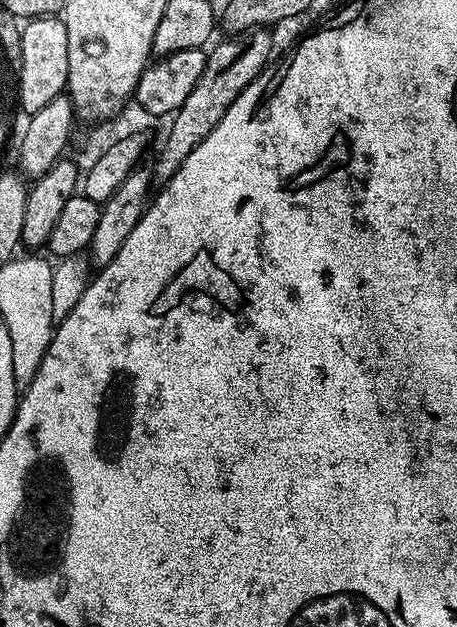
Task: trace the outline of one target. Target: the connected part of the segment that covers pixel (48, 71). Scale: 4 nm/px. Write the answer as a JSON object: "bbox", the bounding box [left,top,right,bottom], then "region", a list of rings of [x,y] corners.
{"bbox":[19,16,67,115],"region":[[[57,16],[28,19],[21,26],[21,75],[19,93],[26,115],[39,112],[39,108],[51,104],[51,100],[66,93],[67,80],[67,28]]]}

